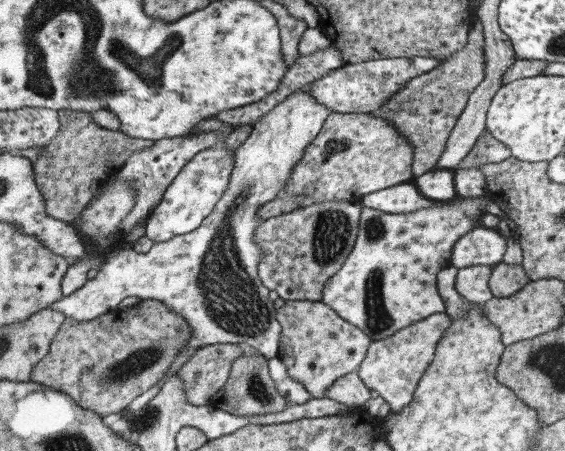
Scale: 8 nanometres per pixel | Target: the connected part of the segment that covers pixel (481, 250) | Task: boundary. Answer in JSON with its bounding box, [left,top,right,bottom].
[449,227,506,269]

